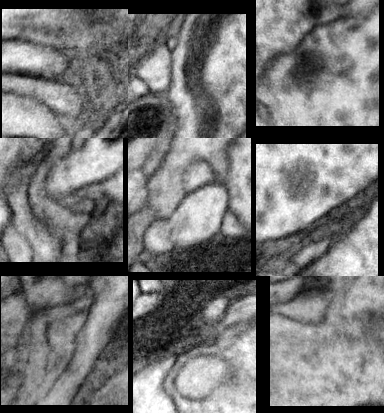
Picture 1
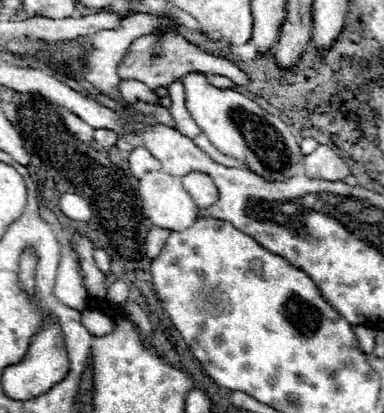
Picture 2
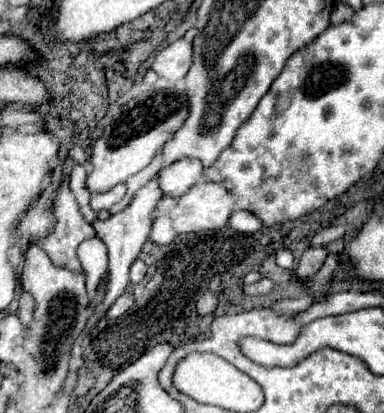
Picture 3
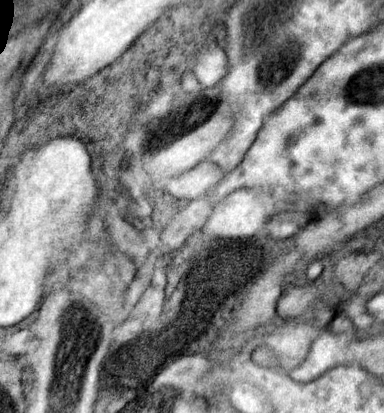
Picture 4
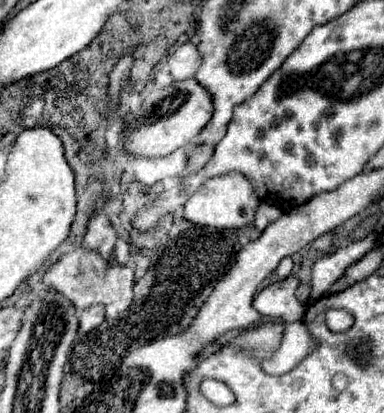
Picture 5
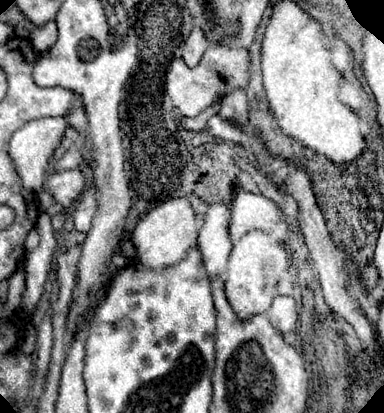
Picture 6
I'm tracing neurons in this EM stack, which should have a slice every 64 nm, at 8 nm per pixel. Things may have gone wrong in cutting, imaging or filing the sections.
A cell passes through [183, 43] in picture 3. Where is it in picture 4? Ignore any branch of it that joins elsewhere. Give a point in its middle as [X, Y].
[212, 68]

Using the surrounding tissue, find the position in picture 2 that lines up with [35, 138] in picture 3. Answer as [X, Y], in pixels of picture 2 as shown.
[245, 29]

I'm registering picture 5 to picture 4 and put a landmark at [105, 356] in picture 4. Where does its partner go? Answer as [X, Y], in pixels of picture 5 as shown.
[74, 339]

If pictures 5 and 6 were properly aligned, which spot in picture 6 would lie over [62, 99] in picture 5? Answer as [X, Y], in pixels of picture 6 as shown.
[356, 203]

